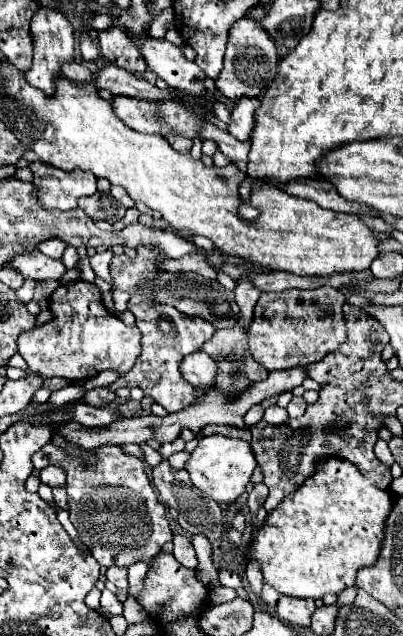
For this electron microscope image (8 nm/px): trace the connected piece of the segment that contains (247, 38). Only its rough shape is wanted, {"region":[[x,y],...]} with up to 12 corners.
{"region":[[244,17],[230,27],[218,91],[262,97],[278,73],[274,39]]}

